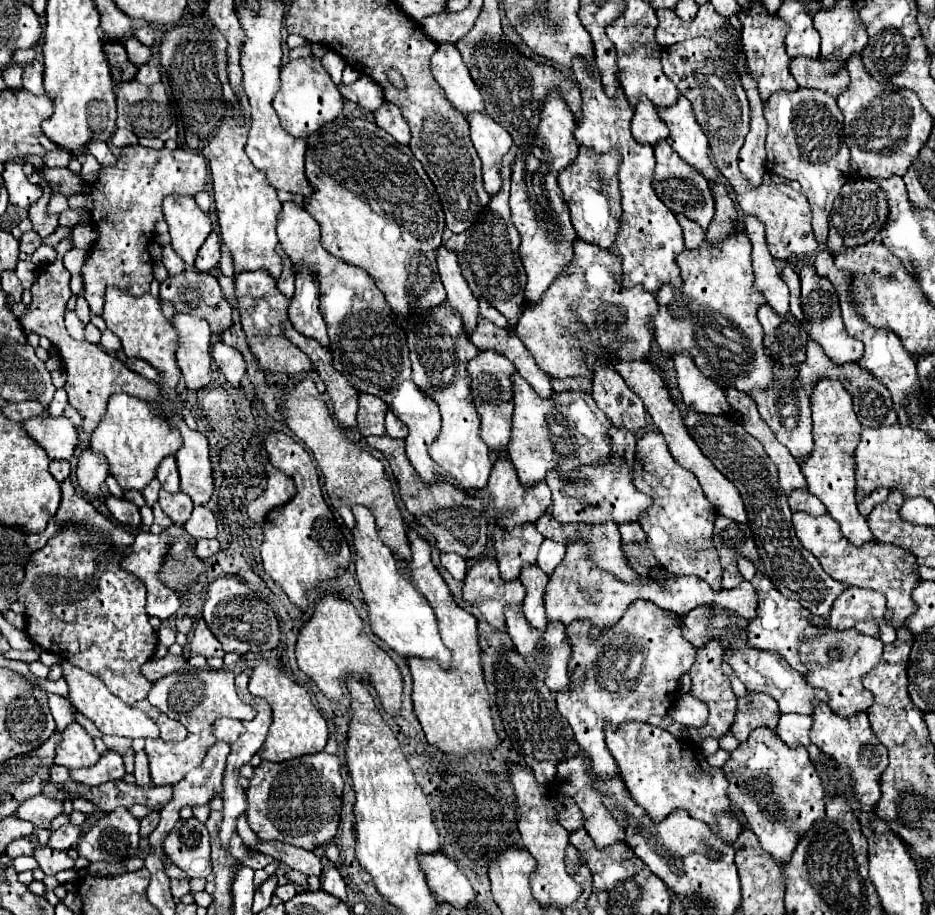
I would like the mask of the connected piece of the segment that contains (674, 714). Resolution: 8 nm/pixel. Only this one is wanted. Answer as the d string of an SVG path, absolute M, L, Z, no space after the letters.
M683 694L677 704L669 710L669 716L679 722L679 724L687 724L687 726L703 726L707 722L707 706L697 700L691 698L689 694Z

